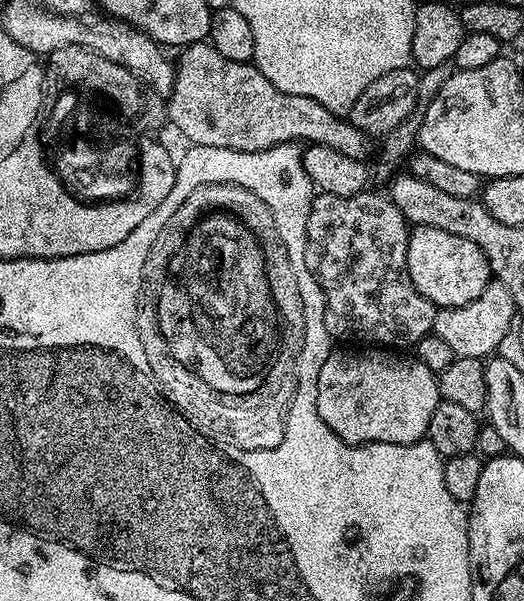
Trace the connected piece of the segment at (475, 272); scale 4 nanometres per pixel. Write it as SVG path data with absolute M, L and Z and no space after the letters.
M415 226L408 235L408 270L414 287L433 305L441 309L457 309L466 303L474 303L493 280L492 268L478 243L462 239L462 235L450 235L450 231L438 231L438 227Z

